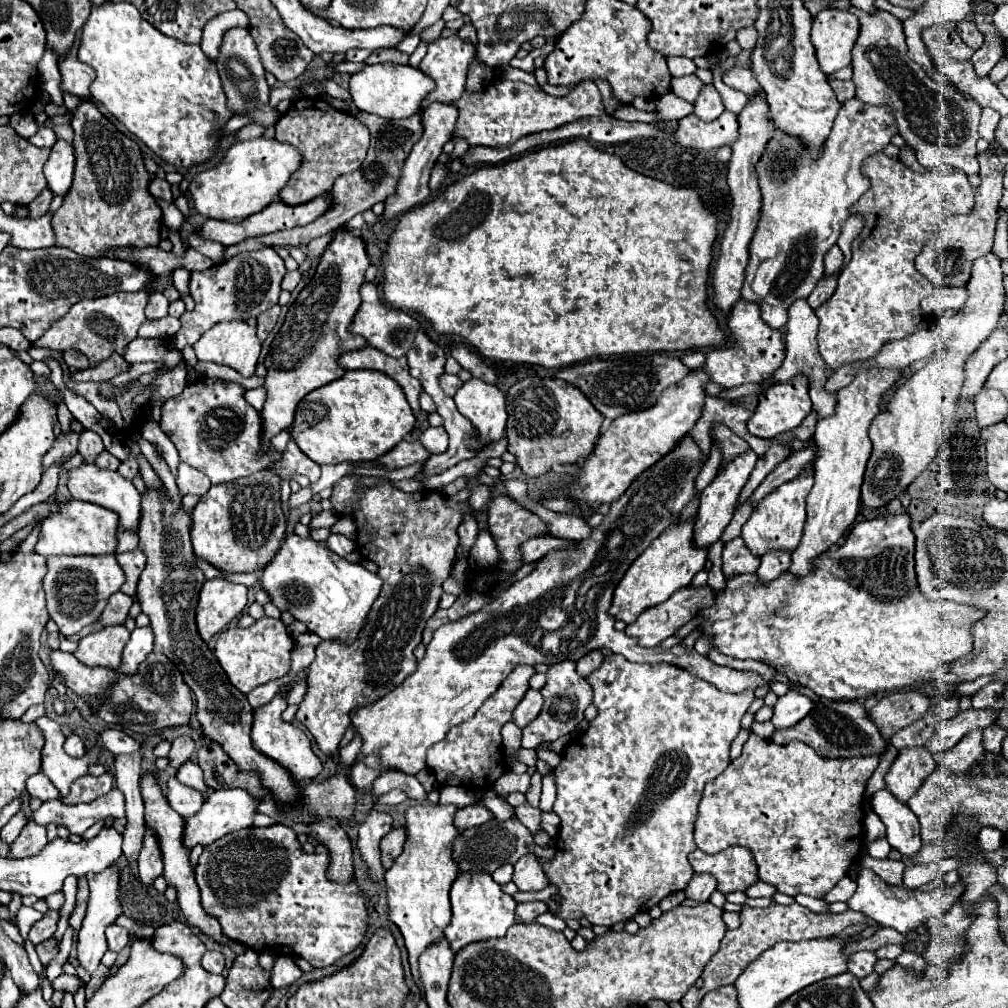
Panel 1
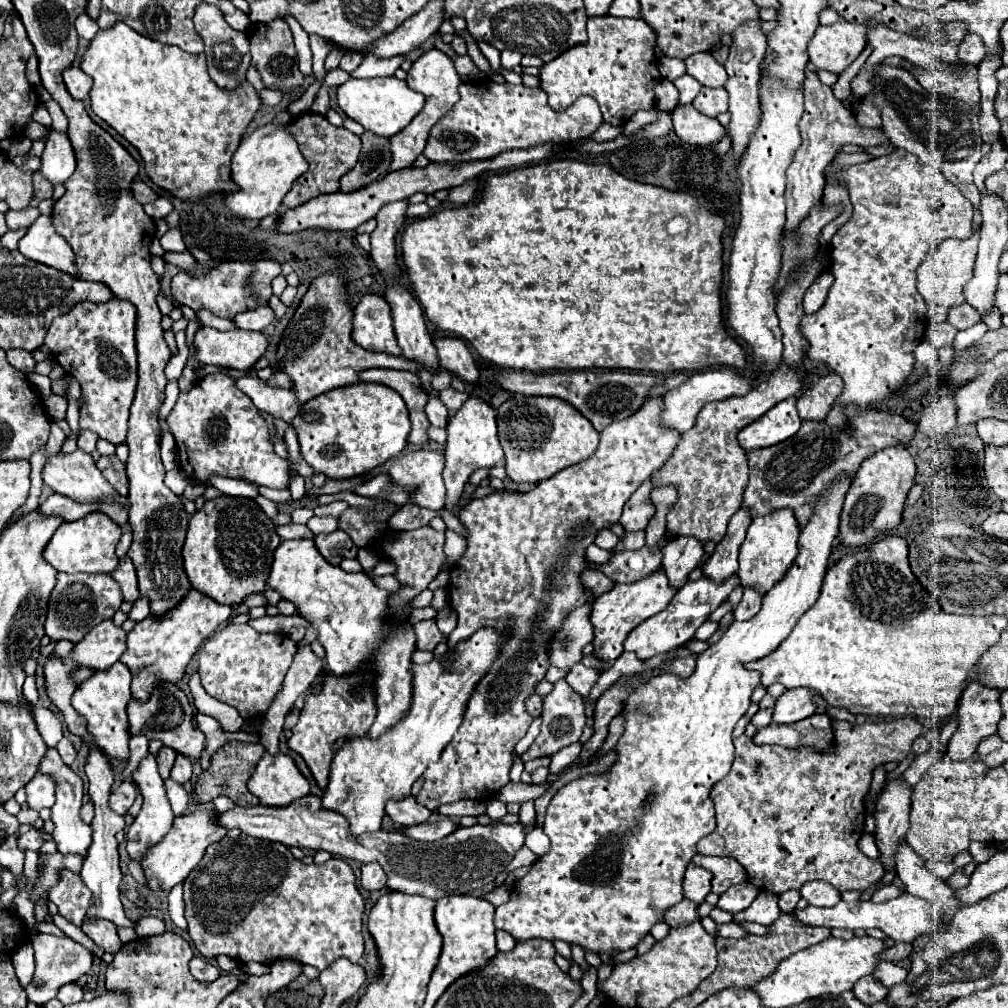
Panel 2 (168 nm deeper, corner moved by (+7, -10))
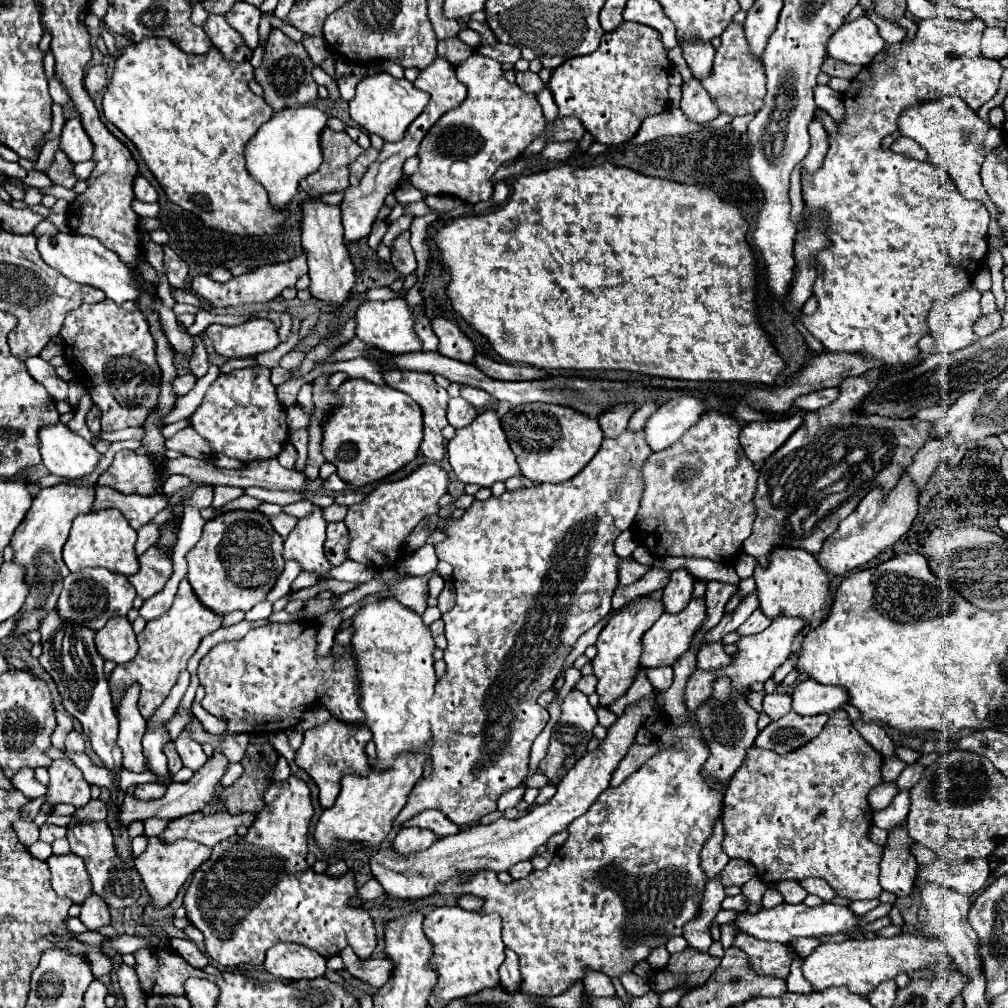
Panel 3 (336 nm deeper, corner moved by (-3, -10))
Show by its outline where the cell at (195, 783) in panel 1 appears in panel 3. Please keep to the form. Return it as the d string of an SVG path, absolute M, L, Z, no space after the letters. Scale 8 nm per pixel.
M182 732L182 734L176 738L174 746L176 746L176 750L178 750L184 766L190 768L192 772L196 772L196 770L198 770L202 764L206 764L206 760L208 760L206 754L204 754L204 750L202 750L202 746L200 746L198 742L190 740L190 736L186 736L186 732Z

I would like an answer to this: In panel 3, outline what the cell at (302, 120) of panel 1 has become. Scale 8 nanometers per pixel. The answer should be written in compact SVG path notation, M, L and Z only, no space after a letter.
M324 128L320 134L324 162L316 174L300 180L300 190L306 196L322 196L328 192L344 192L348 184L348 166L362 154L362 146L346 132Z

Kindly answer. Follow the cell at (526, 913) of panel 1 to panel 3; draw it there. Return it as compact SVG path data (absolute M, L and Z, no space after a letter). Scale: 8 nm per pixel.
M506 948L506 960L500 966L500 980L504 982L506 990L514 992L516 984L520 982L520 964L518 964L518 956L514 956L514 952L510 948Z

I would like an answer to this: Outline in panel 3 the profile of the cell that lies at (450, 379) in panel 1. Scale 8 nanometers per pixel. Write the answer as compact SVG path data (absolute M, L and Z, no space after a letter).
M462 386L460 396L462 396L464 400L468 400L474 408L482 408L482 406L486 406L486 404L490 402L490 396L488 396L486 392L482 392L482 390L478 390L478 388L470 388L470 386Z

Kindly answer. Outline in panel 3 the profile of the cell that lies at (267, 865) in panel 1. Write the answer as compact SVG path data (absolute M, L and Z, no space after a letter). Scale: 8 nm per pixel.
M290 776L284 782L270 782L264 794L264 810L258 814L246 836L232 836L212 848L210 860L192 874L192 882L184 896L188 920L204 934L206 954L222 968L238 964L264 964L268 948L280 942L302 944L324 958L338 956L344 948L352 946L360 960L368 960L376 946L376 930L368 910L356 904L358 888L354 872L348 870L342 876L318 874L306 862L306 830L314 814L310 786Z

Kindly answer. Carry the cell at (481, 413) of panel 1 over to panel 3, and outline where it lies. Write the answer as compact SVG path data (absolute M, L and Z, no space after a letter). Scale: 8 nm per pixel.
M494 410L480 412L472 424L456 430L456 436L448 442L448 460L452 460L450 466L464 484L492 486L498 480L508 480L510 476L520 474L516 456L508 446L506 434L500 426L500 418L496 416Z

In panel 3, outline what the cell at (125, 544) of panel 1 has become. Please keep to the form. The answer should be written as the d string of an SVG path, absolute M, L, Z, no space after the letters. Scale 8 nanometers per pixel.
M146 524L138 530L138 540L136 540L136 554L144 554L154 542L158 540L158 526L156 524Z

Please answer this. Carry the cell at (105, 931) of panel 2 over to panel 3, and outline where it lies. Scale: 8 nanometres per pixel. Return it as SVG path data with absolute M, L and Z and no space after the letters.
M90 896L90 900L86 900L86 904L82 904L82 912L80 912L80 920L88 930L100 930L104 926L112 924L108 906L104 904L102 898L98 896Z

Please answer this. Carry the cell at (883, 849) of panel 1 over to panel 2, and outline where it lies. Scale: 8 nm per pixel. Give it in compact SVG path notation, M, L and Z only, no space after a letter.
M864 834L864 836L860 838L858 846L860 846L860 850L862 850L866 856L878 858L878 850L876 850L876 842L874 842L874 836L872 836L872 834Z

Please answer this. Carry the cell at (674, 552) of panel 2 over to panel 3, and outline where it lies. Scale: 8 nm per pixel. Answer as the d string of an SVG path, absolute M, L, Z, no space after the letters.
M678 568L670 572L670 580L664 588L664 606L666 612L680 612L686 608L686 604L692 598L692 588L694 588L694 576L686 568Z

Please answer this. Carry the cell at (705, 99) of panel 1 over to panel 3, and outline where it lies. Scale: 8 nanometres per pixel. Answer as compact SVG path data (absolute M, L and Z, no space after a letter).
M730 24L720 38L722 38L722 46L716 50L712 74L702 82L702 86L710 94L716 108L724 114L744 116L758 112L762 108L762 100L766 94L766 76L762 62L750 60L750 56L746 56L746 40L742 36L742 26Z

